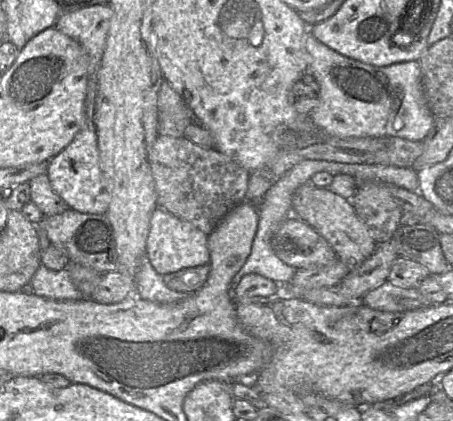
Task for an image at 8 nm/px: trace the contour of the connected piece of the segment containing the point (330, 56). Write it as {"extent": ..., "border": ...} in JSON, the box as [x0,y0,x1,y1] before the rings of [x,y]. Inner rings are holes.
{"extent":[306,29,435,141],"border":[[[308,29],[306,49],[311,57],[310,69],[320,87],[318,105],[310,116],[315,124],[339,138],[399,137],[422,141],[431,131],[435,117],[430,111],[422,86],[420,61],[374,66],[346,57],[319,42]]]}

